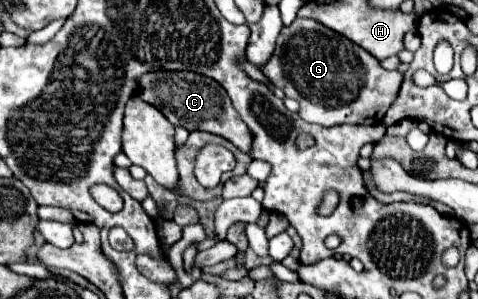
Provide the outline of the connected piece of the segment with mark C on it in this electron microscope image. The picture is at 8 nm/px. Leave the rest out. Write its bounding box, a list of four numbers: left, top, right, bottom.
[140,71,252,153]

